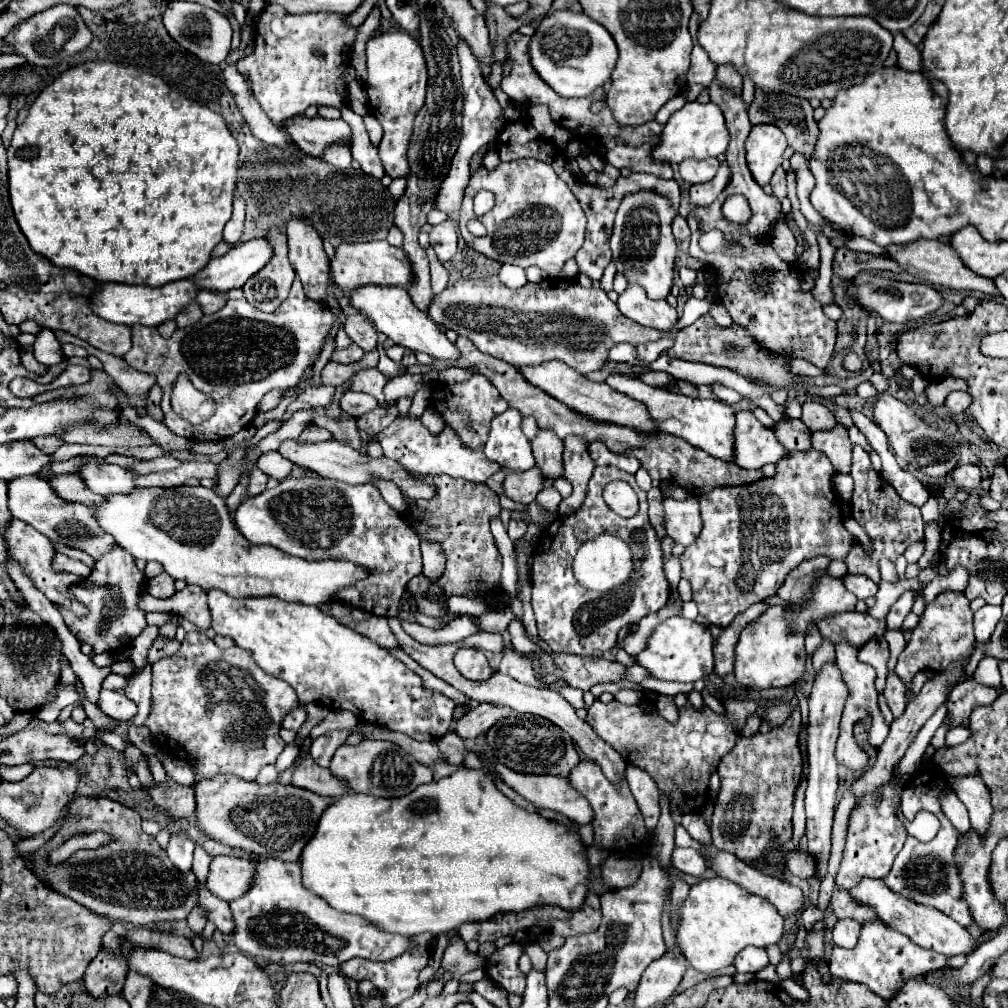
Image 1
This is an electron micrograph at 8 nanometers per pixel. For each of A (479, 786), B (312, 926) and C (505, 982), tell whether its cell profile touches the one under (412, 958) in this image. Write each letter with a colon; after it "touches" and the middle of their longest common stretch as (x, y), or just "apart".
A: touches (424, 933)
B: touches (380, 960)
C: apart

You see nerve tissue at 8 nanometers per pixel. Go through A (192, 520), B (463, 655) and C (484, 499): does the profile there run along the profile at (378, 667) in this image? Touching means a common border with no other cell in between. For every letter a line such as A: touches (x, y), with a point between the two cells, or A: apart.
A: touches (262, 596)
B: apart
C: apart

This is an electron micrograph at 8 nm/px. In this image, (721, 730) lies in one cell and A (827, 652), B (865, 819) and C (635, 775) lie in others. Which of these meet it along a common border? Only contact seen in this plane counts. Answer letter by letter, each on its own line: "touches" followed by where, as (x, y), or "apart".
A: apart
B: apart
C: touches (649, 775)

